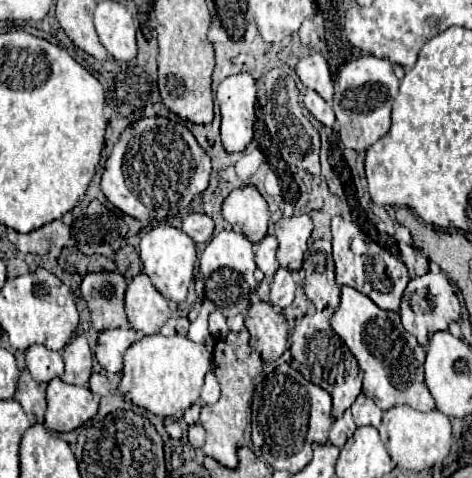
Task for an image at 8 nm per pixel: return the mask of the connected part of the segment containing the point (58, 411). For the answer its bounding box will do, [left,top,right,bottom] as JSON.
[45,378,97,432]

